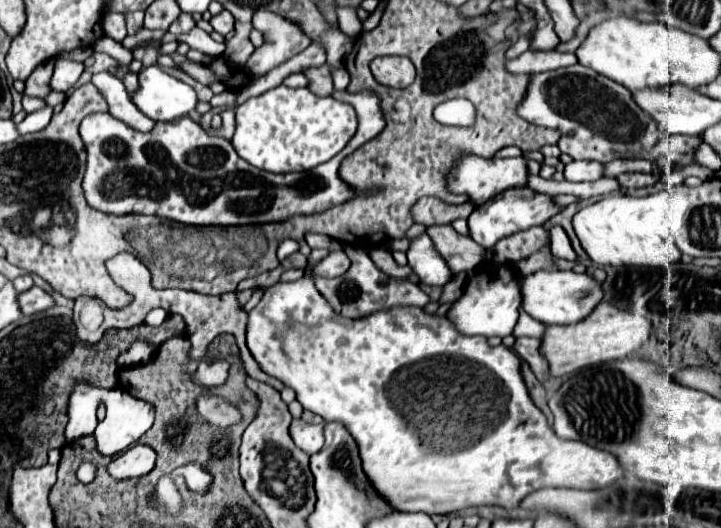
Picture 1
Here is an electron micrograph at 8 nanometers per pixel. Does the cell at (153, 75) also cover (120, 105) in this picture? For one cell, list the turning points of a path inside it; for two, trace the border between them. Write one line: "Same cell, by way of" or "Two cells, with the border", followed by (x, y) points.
Two cells, with the border (131, 95), (131, 101), (134, 101), (135, 107), (138, 107), (140, 109), (140, 112), (146, 114), (146, 116), (148, 118), (151, 118), (155, 123)

